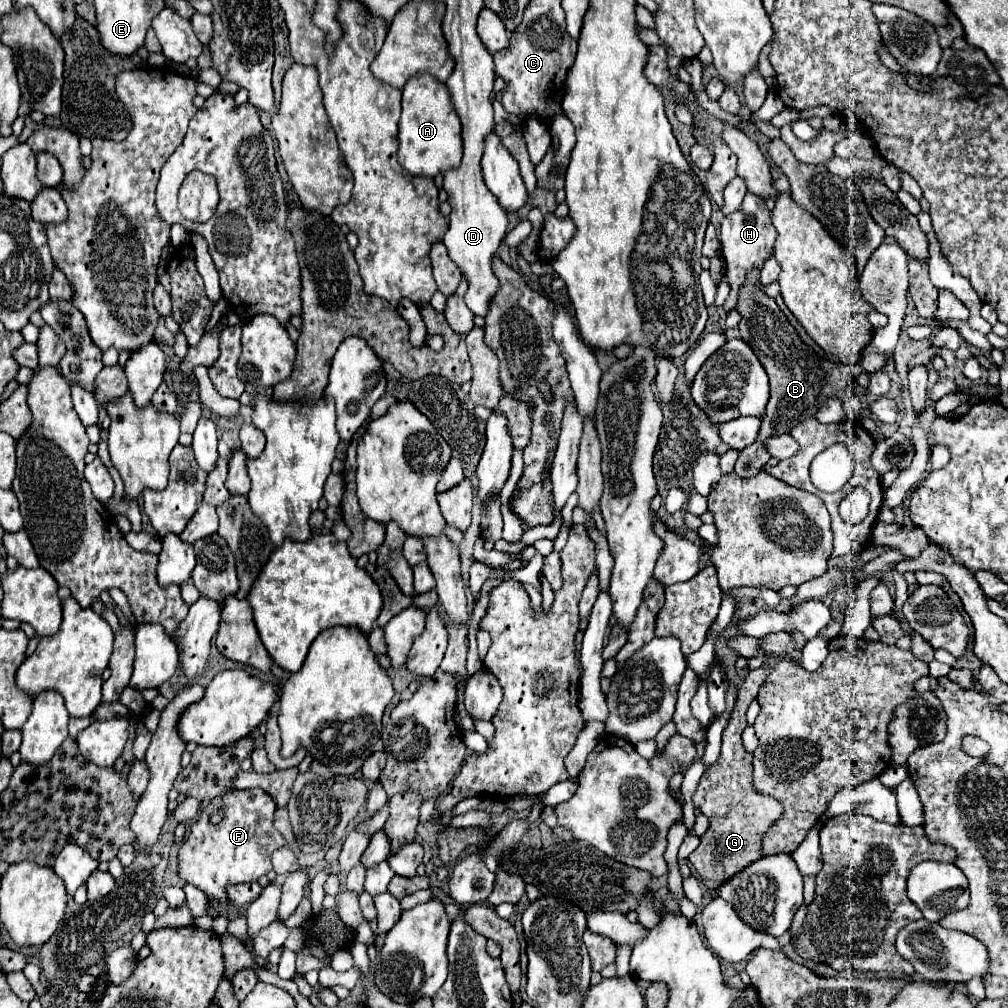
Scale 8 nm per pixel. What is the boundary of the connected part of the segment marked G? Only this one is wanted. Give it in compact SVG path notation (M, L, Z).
M755 669L751 671L741 689L739 689L739 699L735 703L735 709L731 713L731 719L723 731L723 747L721 747L721 757L719 761L709 767L701 783L693 795L695 807L701 809L703 815L709 817L711 827L707 833L701 837L699 847L689 855L689 863L695 869L695 873L703 879L703 883L709 887L713 893L727 877L739 873L739 869L745 869L749 863L757 861L761 857L761 837L771 825L771 821L779 819L783 813L783 807L779 807L779 801L767 795L755 793L751 787L751 759L753 755L743 749L741 743L741 733L747 725L745 721L745 711L753 697L759 691L759 685L763 683L763 677L767 677L769 669Z

